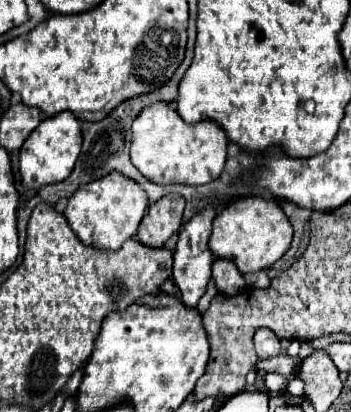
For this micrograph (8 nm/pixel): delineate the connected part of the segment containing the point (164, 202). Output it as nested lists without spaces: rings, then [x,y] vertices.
[[[169,194],[149,206],[137,232],[139,242],[151,248],[161,248],[173,234],[179,232],[183,208],[185,200],[177,194]]]

